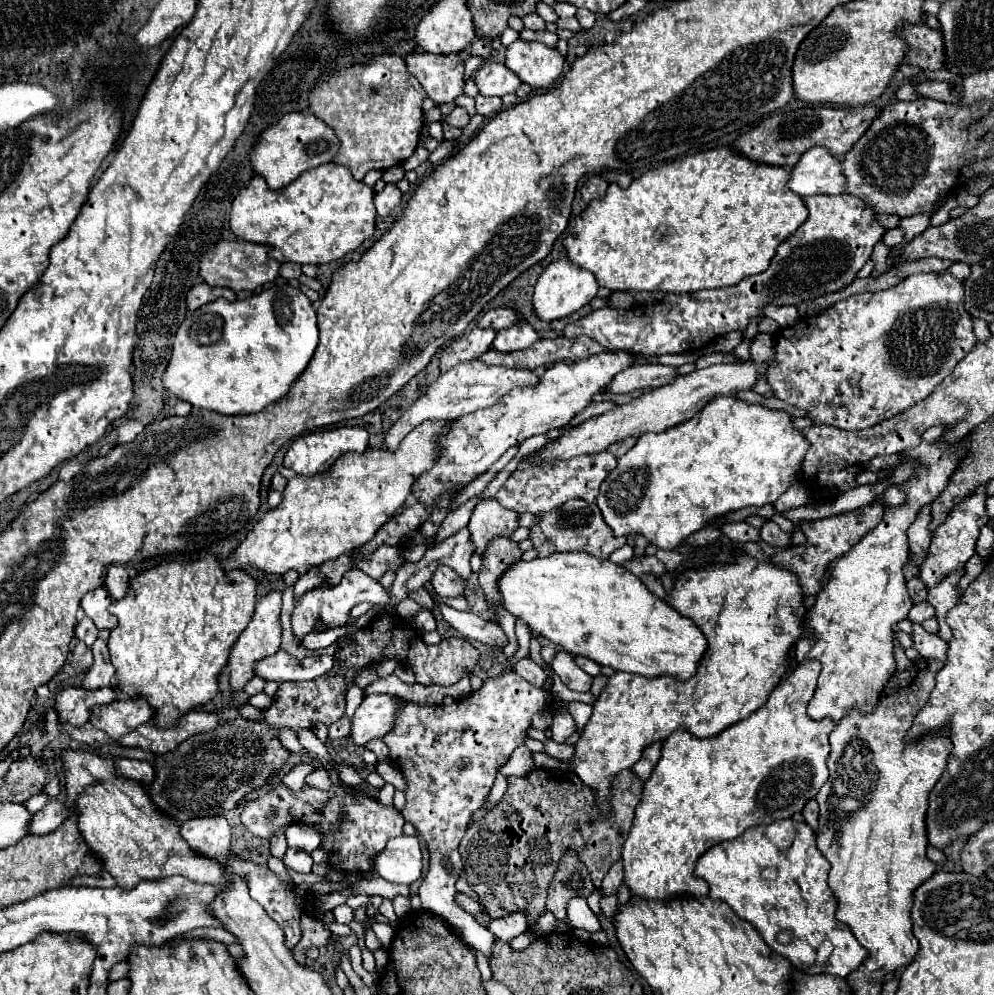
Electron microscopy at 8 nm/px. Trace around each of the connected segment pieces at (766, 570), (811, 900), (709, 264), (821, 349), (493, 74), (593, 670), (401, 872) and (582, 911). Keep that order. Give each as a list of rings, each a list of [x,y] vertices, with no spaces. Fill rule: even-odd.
[[[746,552],[736,556],[734,562],[704,564],[694,570],[684,570],[674,580],[674,586],[666,596],[666,604],[690,618],[702,630],[708,640],[708,648],[698,662],[696,674],[688,680],[672,676],[644,678],[628,672],[616,672],[608,678],[608,684],[600,692],[570,760],[570,770],[574,770],[586,786],[598,792],[596,802],[602,812],[610,810],[608,790],[612,778],[624,768],[632,768],[646,746],[666,740],[676,730],[690,730],[690,734],[698,738],[710,738],[756,712],[768,700],[768,694],[782,678],[782,672],[786,672],[786,652],[790,652],[802,636],[810,636],[810,628],[806,628],[808,610],[804,606],[798,576],[792,576],[790,570],[774,562],[752,558]]]
[[[790,818],[776,820],[766,826],[748,828],[742,836],[730,842],[720,842],[712,846],[696,862],[696,876],[708,882],[708,888],[710,888],[708,896],[712,900],[724,900],[740,918],[744,918],[758,930],[762,940],[774,952],[778,952],[780,956],[786,956],[796,970],[806,974],[828,972],[828,974],[846,978],[866,960],[868,952],[864,946],[860,946],[860,942],[854,938],[850,928],[836,918],[838,902],[832,888],[828,888],[828,870],[830,870],[830,864],[816,846],[814,830],[806,822],[796,822]],[[782,930],[792,932],[792,940],[788,944],[780,944],[776,940],[776,936]]]
[[[730,146],[690,154],[648,170],[626,190],[610,184],[602,200],[594,200],[574,220],[564,246],[580,268],[594,272],[600,286],[610,290],[662,290],[672,294],[698,292],[704,288],[734,286],[742,278],[760,274],[770,266],[776,248],[808,218],[800,196],[786,188],[788,168],[750,164]]]
[[[932,272],[932,274],[914,274],[906,280],[902,280],[898,286],[892,286],[888,290],[880,290],[880,292],[874,292],[874,294],[856,294],[856,296],[850,296],[846,300],[840,300],[836,302],[834,306],[830,306],[828,310],[824,310],[822,314],[818,316],[812,316],[812,318],[800,318],[794,326],[790,328],[782,328],[776,336],[776,342],[774,342],[774,356],[772,356],[772,362],[766,370],[766,382],[770,386],[770,396],[764,394],[764,398],[778,398],[778,400],[784,400],[788,402],[790,406],[796,406],[796,408],[802,408],[810,414],[810,418],[816,422],[816,424],[828,424],[828,426],[836,426],[836,428],[842,428],[842,430],[864,430],[864,428],[872,428],[908,408],[912,408],[914,404],[918,404],[920,400],[924,400],[926,396],[932,394],[932,390],[952,372],[952,368],[974,348],[976,344],[976,336],[972,332],[972,320],[970,320],[970,314],[966,312],[964,308],[964,284],[960,280],[956,280],[950,272]]]
[[[488,60],[474,74],[474,84],[478,86],[482,96],[498,96],[498,98],[502,98],[506,94],[514,94],[518,90],[518,86],[520,86],[520,80],[504,64]]]
[[[576,656],[574,660],[576,660],[576,664],[578,664],[586,674],[590,674],[590,676],[598,676],[598,674],[600,674],[600,666],[598,666],[594,660],[590,660],[590,658],[586,658],[586,656]]]
[[[416,836],[392,838],[386,848],[374,858],[374,868],[378,874],[396,884],[412,884],[422,874],[422,852]]]
[[[576,896],[576,898],[572,898],[568,902],[568,906],[566,906],[566,920],[564,922],[566,922],[566,926],[570,930],[576,930],[576,928],[582,928],[582,930],[588,930],[588,932],[600,930],[598,918],[590,910],[590,906],[586,904],[584,896]]]

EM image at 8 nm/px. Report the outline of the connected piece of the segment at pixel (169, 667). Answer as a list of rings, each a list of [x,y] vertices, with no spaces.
[[[212,554],[194,561],[162,562],[138,572],[134,578],[130,578],[128,594],[110,604],[110,612],[118,618],[118,626],[108,638],[118,690],[130,698],[144,696],[156,710],[154,722],[160,728],[174,728],[178,718],[216,696],[218,674],[228,664],[232,644],[252,620],[254,606],[256,580],[246,570],[224,572]]]

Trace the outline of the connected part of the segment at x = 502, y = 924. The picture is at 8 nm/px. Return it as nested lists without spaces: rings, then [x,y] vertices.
[[[518,910],[514,912],[512,916],[506,916],[506,918],[496,918],[496,920],[490,920],[486,924],[486,928],[500,940],[504,942],[510,942],[512,938],[516,938],[518,934],[526,932],[528,930],[528,924],[526,924],[526,912]]]

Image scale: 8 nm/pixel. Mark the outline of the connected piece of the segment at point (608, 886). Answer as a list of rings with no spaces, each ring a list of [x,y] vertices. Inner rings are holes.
[[[618,860],[618,864],[614,864],[612,870],[604,876],[604,882],[602,882],[602,894],[618,892],[622,880],[624,880],[624,864],[622,864],[622,860]]]

